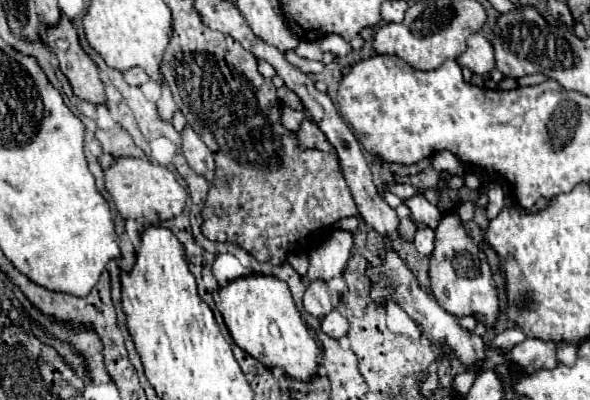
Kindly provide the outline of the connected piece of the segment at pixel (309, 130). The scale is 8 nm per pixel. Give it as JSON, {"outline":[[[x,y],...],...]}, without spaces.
{"outline":[[[305,119],[297,131],[297,145],[299,149],[319,149],[319,151],[333,151],[331,145],[327,143],[325,135],[319,131],[319,127],[315,127],[315,123],[311,123],[309,119]]]}

